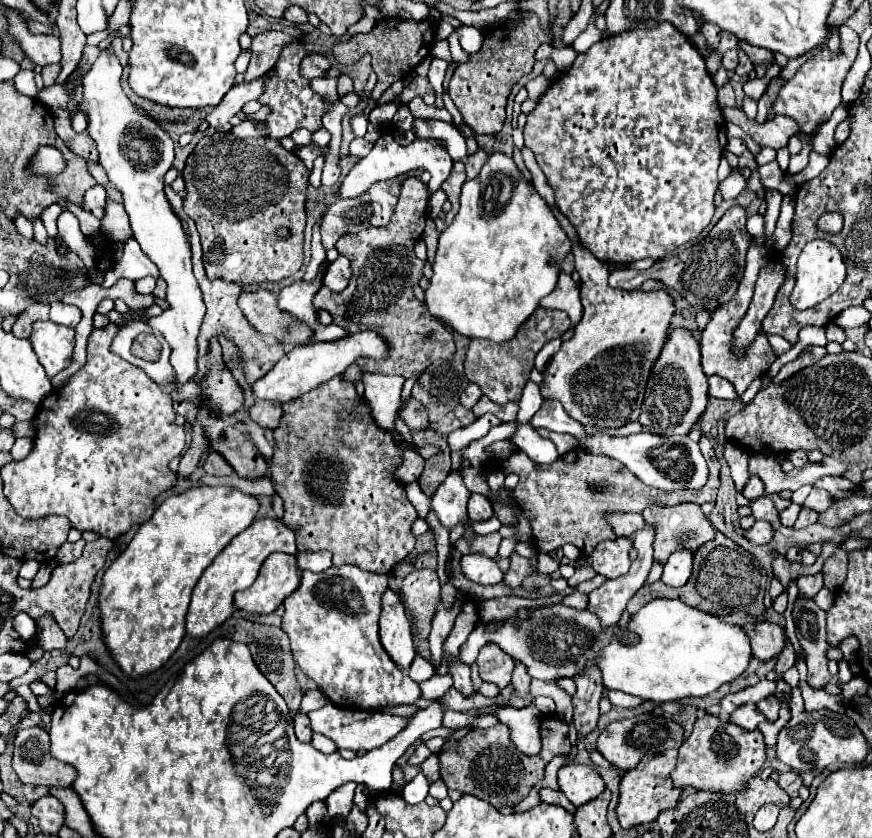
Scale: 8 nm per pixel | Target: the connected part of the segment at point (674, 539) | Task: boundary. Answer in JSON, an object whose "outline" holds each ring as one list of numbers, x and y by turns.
{"outline":[[683,502,677,506,655,504,655,506,647,506,641,514,643,514,647,524,657,526,657,536,655,536,653,548,655,548,655,560,659,560,663,564,667,562,671,552,675,552,677,548,689,548,691,552,695,552,705,542,713,540,713,526,707,520,707,516,701,512,699,504,693,504,693,502]]}

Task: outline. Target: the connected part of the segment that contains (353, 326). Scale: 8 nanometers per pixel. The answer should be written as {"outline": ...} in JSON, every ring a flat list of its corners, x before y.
{"outline":[[407,178,401,186,397,208,387,226,367,228,359,234,345,234,335,246,341,256,351,260,351,282,343,292,321,288,313,298,313,306,317,310,329,310,333,322,349,334,375,330,389,344,389,356,385,360,359,360,353,366,355,370,351,368,351,372,347,372,347,382,359,382,363,370,411,378,413,374,421,374,431,362,439,358,453,358,455,354,453,334,449,334,439,320,431,320,423,302,419,302,413,294,413,288,423,278,423,266,427,264,427,260,419,260,413,252,415,242,421,238,425,228,427,202,427,186,419,178]]}

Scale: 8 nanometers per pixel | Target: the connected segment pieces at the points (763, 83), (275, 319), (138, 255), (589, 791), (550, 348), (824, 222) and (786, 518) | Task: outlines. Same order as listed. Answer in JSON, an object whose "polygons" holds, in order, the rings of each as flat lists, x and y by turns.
{"polygons":[[[757,78,757,80,749,80,749,82,745,82,743,90,745,90,745,94,747,94,747,96,751,96,751,98,759,100,759,98,761,98,761,94,765,92,767,84,769,84,769,82,767,82,765,78]],[[269,290,257,292,241,292,239,308,251,326,255,326,261,334,273,334,283,344,305,344,311,338,311,330,303,324,295,324,289,316,283,316,277,308,277,294]],[[135,238,125,240,123,246,123,258,119,260,119,264,115,264,113,272,105,272,105,280,103,286,113,286,119,278,129,278,129,280,139,280,143,276,159,276,157,274,157,266,143,254,143,250,139,248]],[[573,762,559,768,559,790,575,806,583,806,605,790,605,782,591,766]],[[556,338,547,342,547,344,537,353,534,366,539,372,543,372,549,360,559,351,561,345,561,338]],[[825,212,818,220,817,227,823,232,839,234,841,232,841,216,837,212]],[[791,504,789,508,781,510,781,512,779,512,781,524,783,524,783,526,793,526,793,524,795,524,795,520,797,520,797,514,799,514,799,510,801,510,801,506,797,506,797,504]]]}

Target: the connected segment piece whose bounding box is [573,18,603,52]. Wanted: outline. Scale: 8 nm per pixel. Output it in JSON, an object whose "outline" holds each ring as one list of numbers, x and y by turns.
{"outline":[[591,18,589,26,585,28,585,32,581,32,581,34,579,34,579,38,573,42,573,48,575,48,577,52,587,52,595,42,599,42,599,40,603,38,603,32,595,28,593,20,595,20,595,18]]}

